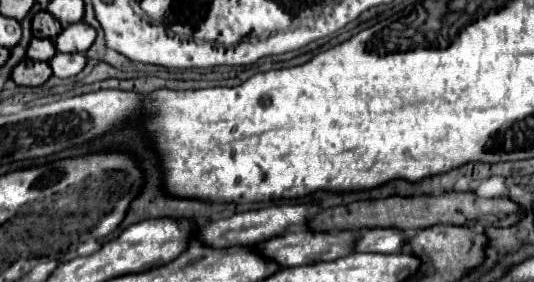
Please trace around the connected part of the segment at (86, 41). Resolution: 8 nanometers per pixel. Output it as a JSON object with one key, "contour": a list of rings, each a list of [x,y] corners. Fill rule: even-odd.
{"contour":[[[84,21],[68,25],[56,37],[56,49],[60,53],[86,53],[96,39],[96,29]]]}

